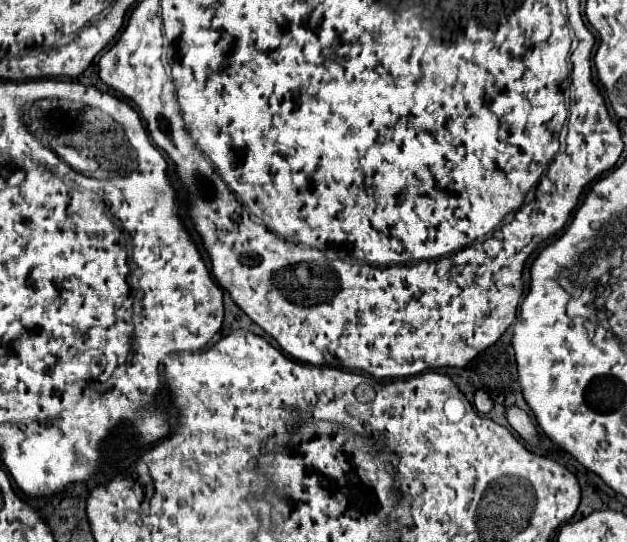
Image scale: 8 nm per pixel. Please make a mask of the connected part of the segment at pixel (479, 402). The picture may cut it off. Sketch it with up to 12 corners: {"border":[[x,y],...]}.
{"border":[[484,390],[474,392],[474,408],[482,414],[492,410],[492,400]]}

